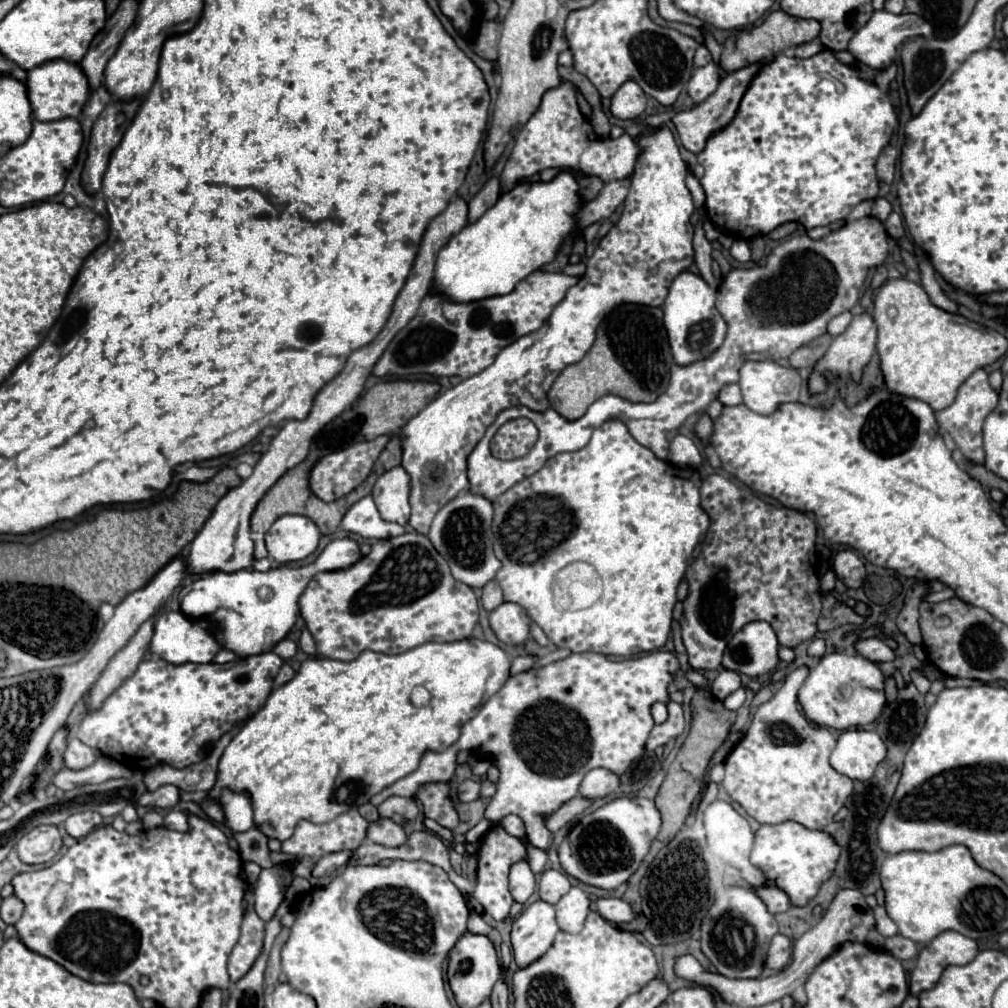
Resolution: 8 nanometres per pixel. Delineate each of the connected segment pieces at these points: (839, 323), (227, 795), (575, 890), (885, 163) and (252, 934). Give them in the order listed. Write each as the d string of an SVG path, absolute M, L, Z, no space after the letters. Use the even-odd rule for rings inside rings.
M845 311L845 313L841 313L841 315L837 315L837 317L833 317L831 319L831 323L829 323L829 327L827 327L827 333L829 335L841 335L845 329L847 329L847 325L849 325L849 321L851 321L851 313L849 311Z
M225 789L219 797L219 803L225 811L227 827L231 831L249 831L253 827L253 811L251 811L251 803L245 795Z
M571 887L571 891L555 905L559 927L567 933L579 933L589 915L589 903L589 895L581 887Z
M888 145L883 149L875 165L876 174L880 182L892 183L897 158L898 151L894 147Z
M249 911L241 925L241 937L229 955L227 971L231 983L241 979L251 969L253 961L259 957L263 947L263 933L265 933L265 921L255 911Z

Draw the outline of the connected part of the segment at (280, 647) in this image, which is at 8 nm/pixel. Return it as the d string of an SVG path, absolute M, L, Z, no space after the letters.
M283 639L281 643L277 643L275 647L273 647L273 651L281 657L281 659L291 659L293 655L295 655L295 651L297 651L297 645L293 643L293 641L289 641L289 639Z

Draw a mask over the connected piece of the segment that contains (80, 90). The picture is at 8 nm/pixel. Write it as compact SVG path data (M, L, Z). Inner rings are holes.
M51 61L41 67L29 71L27 77L27 93L33 109L33 117L37 121L55 121L65 117L79 117L83 105L89 99L89 79L81 73L81 67L71 61Z

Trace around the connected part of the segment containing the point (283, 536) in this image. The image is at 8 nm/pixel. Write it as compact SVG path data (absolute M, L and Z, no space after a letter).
M283 515L265 533L269 555L277 563L291 563L309 557L319 545L317 525L303 515Z

